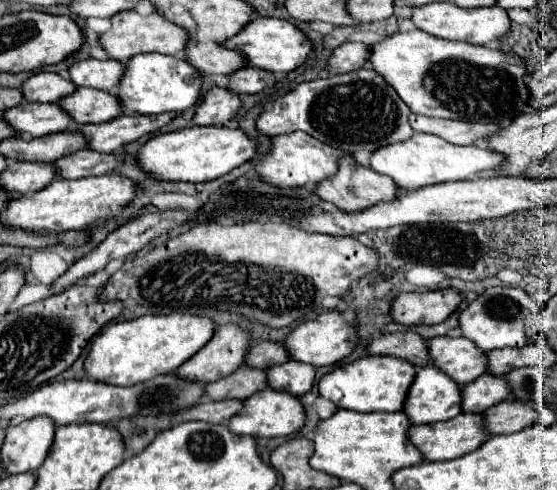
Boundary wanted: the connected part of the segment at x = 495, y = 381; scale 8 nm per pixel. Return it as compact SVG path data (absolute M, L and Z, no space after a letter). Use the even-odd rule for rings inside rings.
M486 373L484 377L476 379L470 385L462 387L462 409L468 413L484 413L488 407L494 407L506 401L510 395L508 381L504 377L496 377Z

